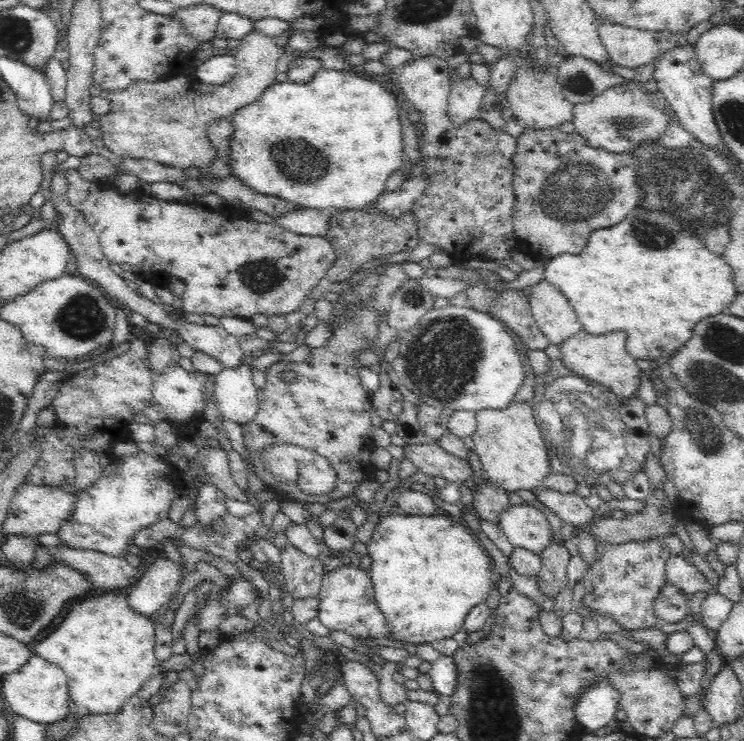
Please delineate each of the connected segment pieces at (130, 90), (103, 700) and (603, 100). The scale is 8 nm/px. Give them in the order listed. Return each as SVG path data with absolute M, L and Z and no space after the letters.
M252 32L244 36L235 48L236 74L226 84L207 85L195 76L181 74L172 77L166 76L166 78L154 80L154 82L132 80L122 90L102 90L100 97L110 101L110 110L99 118L105 148L114 152L116 156L121 156L122 159L144 159L157 162L165 167L182 169L198 166L198 168L204 168L201 176L207 176L207 178L230 176L230 169L226 167L226 163L220 161L218 153L214 151L211 142L206 138L208 125L218 119L231 120L237 110L252 104L257 98L260 98L263 90L276 83L276 62L281 54L281 48L274 43L274 40Z
M96 592L72 607L55 631L38 643L35 653L48 662L59 666L68 681L68 698L80 711L92 716L120 714L129 698L139 692L158 666L154 652L154 627L152 621L128 608L126 592Z
M630 78L628 84L611 86L590 102L573 105L571 121L575 132L586 141L586 145L622 154L632 152L644 142L659 140L672 114L660 91L644 93L641 83Z

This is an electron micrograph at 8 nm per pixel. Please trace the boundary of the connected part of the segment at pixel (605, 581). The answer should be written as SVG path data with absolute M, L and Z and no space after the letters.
M663 539L628 541L619 545L601 542L596 545L596 558L588 564L582 578L585 594L582 604L598 614L610 616L626 630L642 630L661 623L656 616L654 598L666 578L666 561L670 549Z

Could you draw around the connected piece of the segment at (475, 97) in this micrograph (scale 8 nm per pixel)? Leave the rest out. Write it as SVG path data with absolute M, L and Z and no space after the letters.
M472 77L465 81L451 83L447 98L448 104L446 104L446 113L450 121L459 127L476 118L484 94L484 89Z

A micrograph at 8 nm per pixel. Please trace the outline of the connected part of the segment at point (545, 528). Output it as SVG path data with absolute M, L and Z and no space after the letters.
M532 503L511 506L499 514L498 528L513 549L526 549L539 555L550 542L551 527L545 514Z

